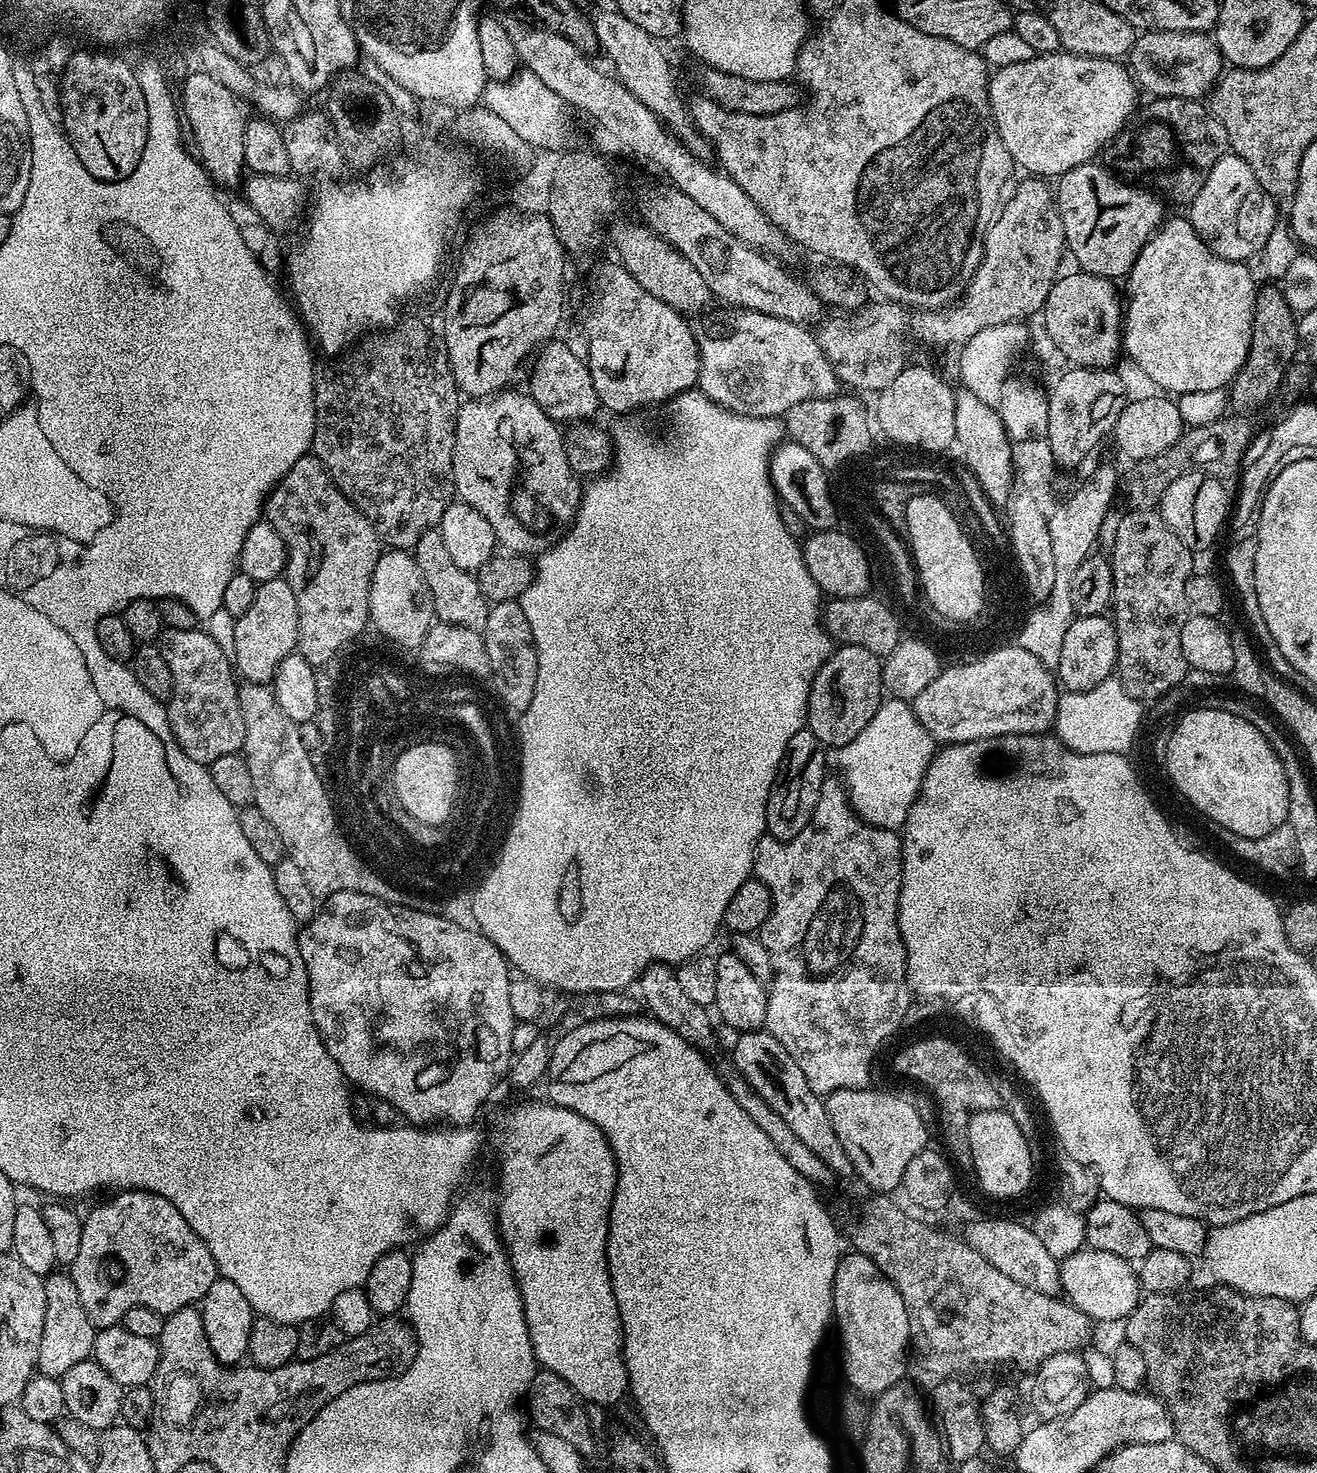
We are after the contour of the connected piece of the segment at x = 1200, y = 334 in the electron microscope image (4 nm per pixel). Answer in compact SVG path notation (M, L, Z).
M1171 218L1165 219L1163 223L1161 223L1160 227L1156 229L1156 233L1154 233L1154 235L1148 239L1146 246L1138 254L1138 258L1134 262L1134 266L1128 271L1128 275L1126 277L1126 283L1128 283L1128 300L1126 296L1126 303L1122 308L1122 348L1126 353L1126 356L1129 356L1129 358L1132 359L1133 362L1136 363L1137 366L1140 367L1141 370L1144 371L1145 374L1157 384L1158 387L1160 387L1157 389L1163 390L1168 394L1179 394L1181 392L1189 392L1190 390L1218 390L1219 388L1224 388L1225 386L1232 384L1233 380L1240 372L1240 369L1247 362L1248 351L1251 348L1252 342L1252 315L1254 314L1255 296L1258 289L1258 284L1257 282L1255 283L1252 281L1252 272L1250 269L1248 269L1248 267L1249 265L1247 263L1238 260L1227 260L1226 258L1222 258L1216 252L1212 251L1212 249L1205 244L1203 238L1196 233L1195 226L1193 226L1191 219L1188 218L1184 218L1184 220L1171 220Z

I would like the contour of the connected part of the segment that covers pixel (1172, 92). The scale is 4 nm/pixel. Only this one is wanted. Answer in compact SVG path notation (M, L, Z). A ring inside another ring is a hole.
M1141 31L1126 60L1137 85L1143 91L1145 88L1146 91L1153 92L1151 95L1156 98L1177 96L1183 100L1203 101L1215 88L1226 68L1220 47L1206 32Z

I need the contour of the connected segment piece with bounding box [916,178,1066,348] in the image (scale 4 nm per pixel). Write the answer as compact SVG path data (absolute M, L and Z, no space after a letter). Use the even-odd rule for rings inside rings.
M1024 178L1016 189L1011 189L1010 195L1001 203L997 213L992 217L992 223L984 232L980 265L976 267L962 293L962 299L943 310L928 310L916 324L916 332L928 344L937 344L944 348L947 344L962 346L978 330L986 330L990 326L998 326L1002 322L1018 320L1027 321L1027 316L1032 316L1041 311L1046 298L1052 289L1052 281L1057 279L1061 271L1060 259L1066 256L1062 218L1056 210L1054 192L1047 188L1045 181L1040 178Z

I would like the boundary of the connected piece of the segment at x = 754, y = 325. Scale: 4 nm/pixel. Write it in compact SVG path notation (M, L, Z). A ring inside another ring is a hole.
M732 310L729 313L729 316L724 316L721 320L716 320L713 324L706 325L704 336L702 334L696 336L696 348L700 351L700 379L698 381L698 388L699 391L703 392L713 402L720 404L728 409L729 412L738 413L739 416L774 416L780 418L783 417L784 412L790 409L790 406L794 405L794 403L802 402L803 399L818 399L820 397L837 395L838 381L834 370L830 366L826 354L822 354L815 335L805 325L795 324L782 318L774 318L770 314L762 314L761 312Z

